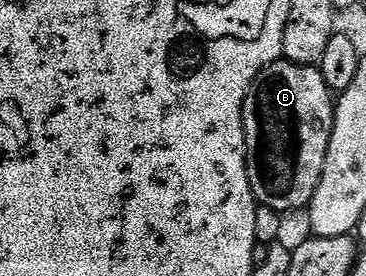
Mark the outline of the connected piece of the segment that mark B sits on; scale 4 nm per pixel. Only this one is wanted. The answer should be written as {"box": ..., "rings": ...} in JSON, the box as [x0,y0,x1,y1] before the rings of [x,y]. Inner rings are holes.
{"box":[243,60,335,212],"rings":[[[280,60],[266,66],[253,80],[243,105],[243,131],[247,145],[247,175],[255,201],[280,212],[310,207],[325,168],[329,140],[335,123],[333,91],[327,87],[318,65],[302,66]]]}

